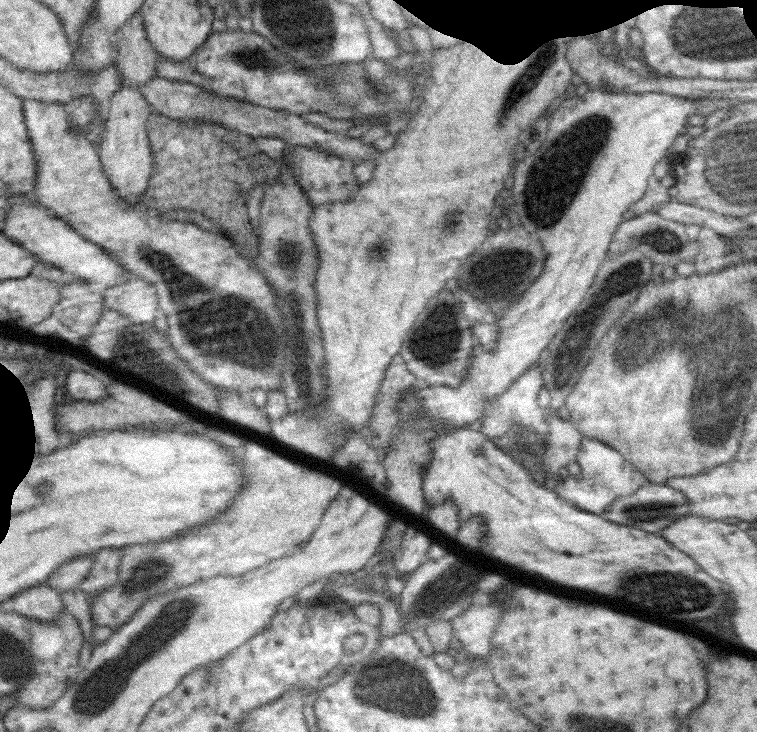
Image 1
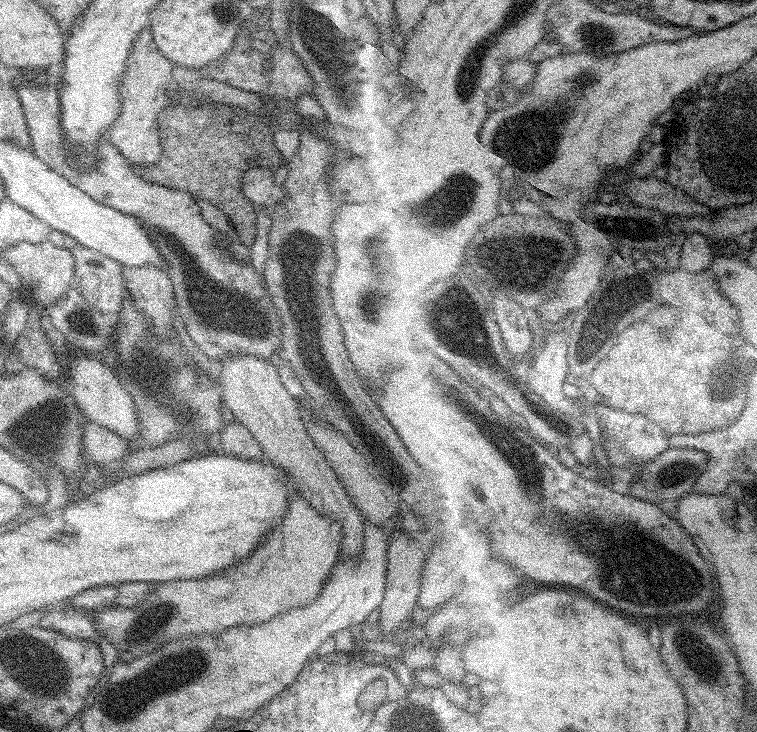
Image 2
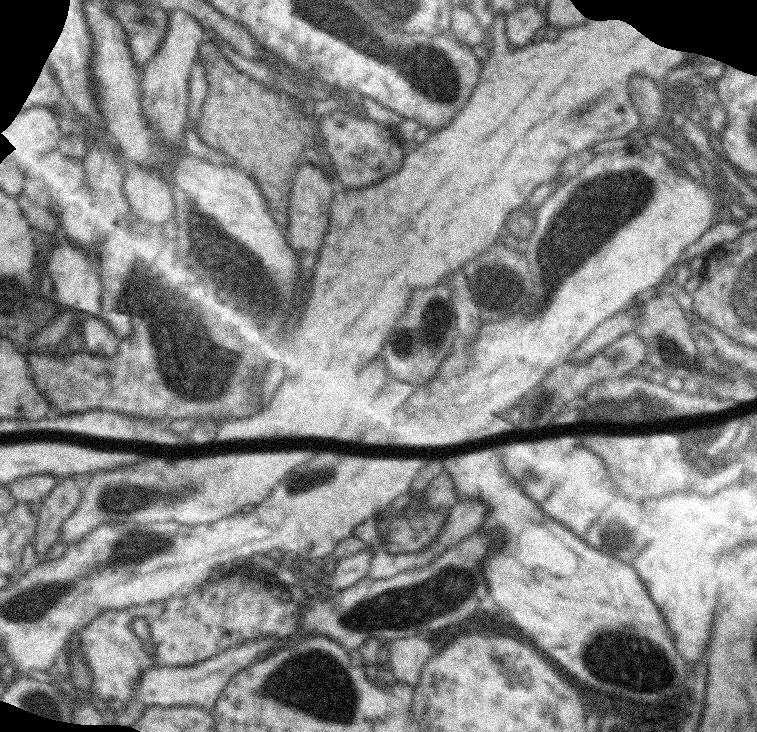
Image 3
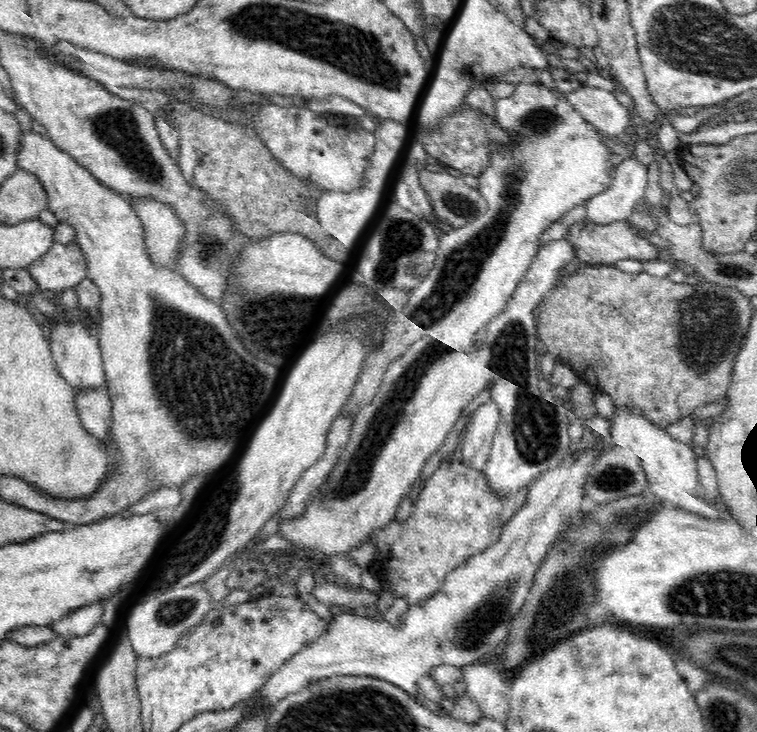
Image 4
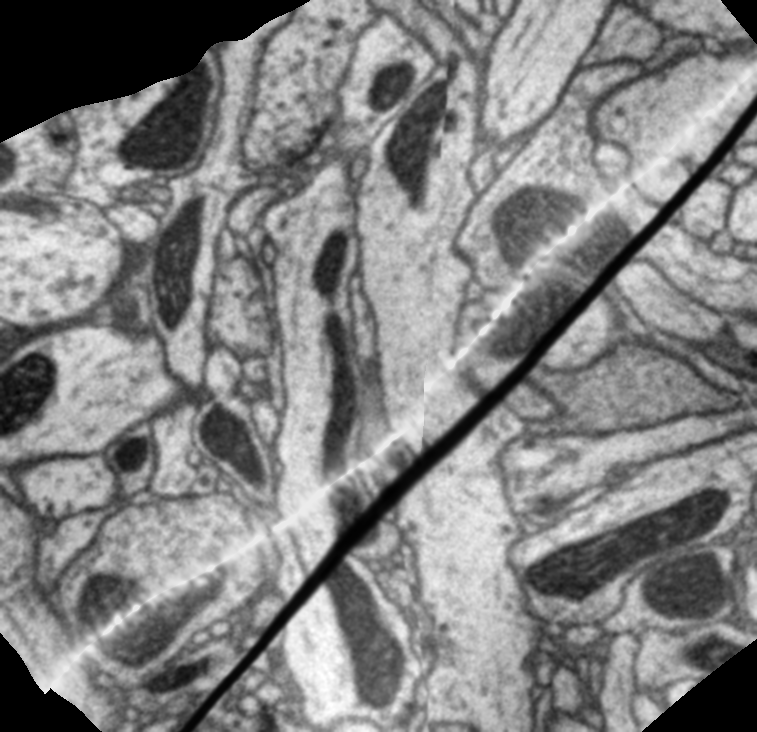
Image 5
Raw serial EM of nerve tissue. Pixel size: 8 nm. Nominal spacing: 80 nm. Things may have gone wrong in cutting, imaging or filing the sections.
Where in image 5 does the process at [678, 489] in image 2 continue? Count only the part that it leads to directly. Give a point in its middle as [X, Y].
[130, 458]

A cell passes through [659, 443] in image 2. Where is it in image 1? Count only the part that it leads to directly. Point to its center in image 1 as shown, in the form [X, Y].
[607, 475]

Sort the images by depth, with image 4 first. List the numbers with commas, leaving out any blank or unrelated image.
4, 5, 3, 1, 2

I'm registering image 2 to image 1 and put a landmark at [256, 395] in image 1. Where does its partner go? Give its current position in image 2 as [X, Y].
[264, 366]

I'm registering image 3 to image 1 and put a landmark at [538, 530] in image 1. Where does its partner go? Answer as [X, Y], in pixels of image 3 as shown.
[523, 541]

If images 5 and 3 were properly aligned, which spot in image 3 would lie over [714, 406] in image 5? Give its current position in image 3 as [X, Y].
[227, 63]

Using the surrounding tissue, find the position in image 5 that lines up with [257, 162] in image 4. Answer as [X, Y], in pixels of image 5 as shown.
[603, 412]

